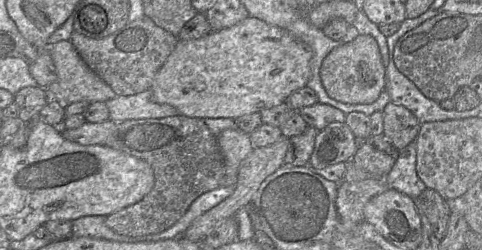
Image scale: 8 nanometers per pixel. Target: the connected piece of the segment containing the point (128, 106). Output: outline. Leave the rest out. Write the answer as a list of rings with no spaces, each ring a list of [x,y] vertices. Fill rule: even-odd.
[[[150,89],[135,95],[116,96],[104,103],[109,110],[109,120],[116,123],[131,119],[157,119],[179,115],[173,106],[154,102]]]

